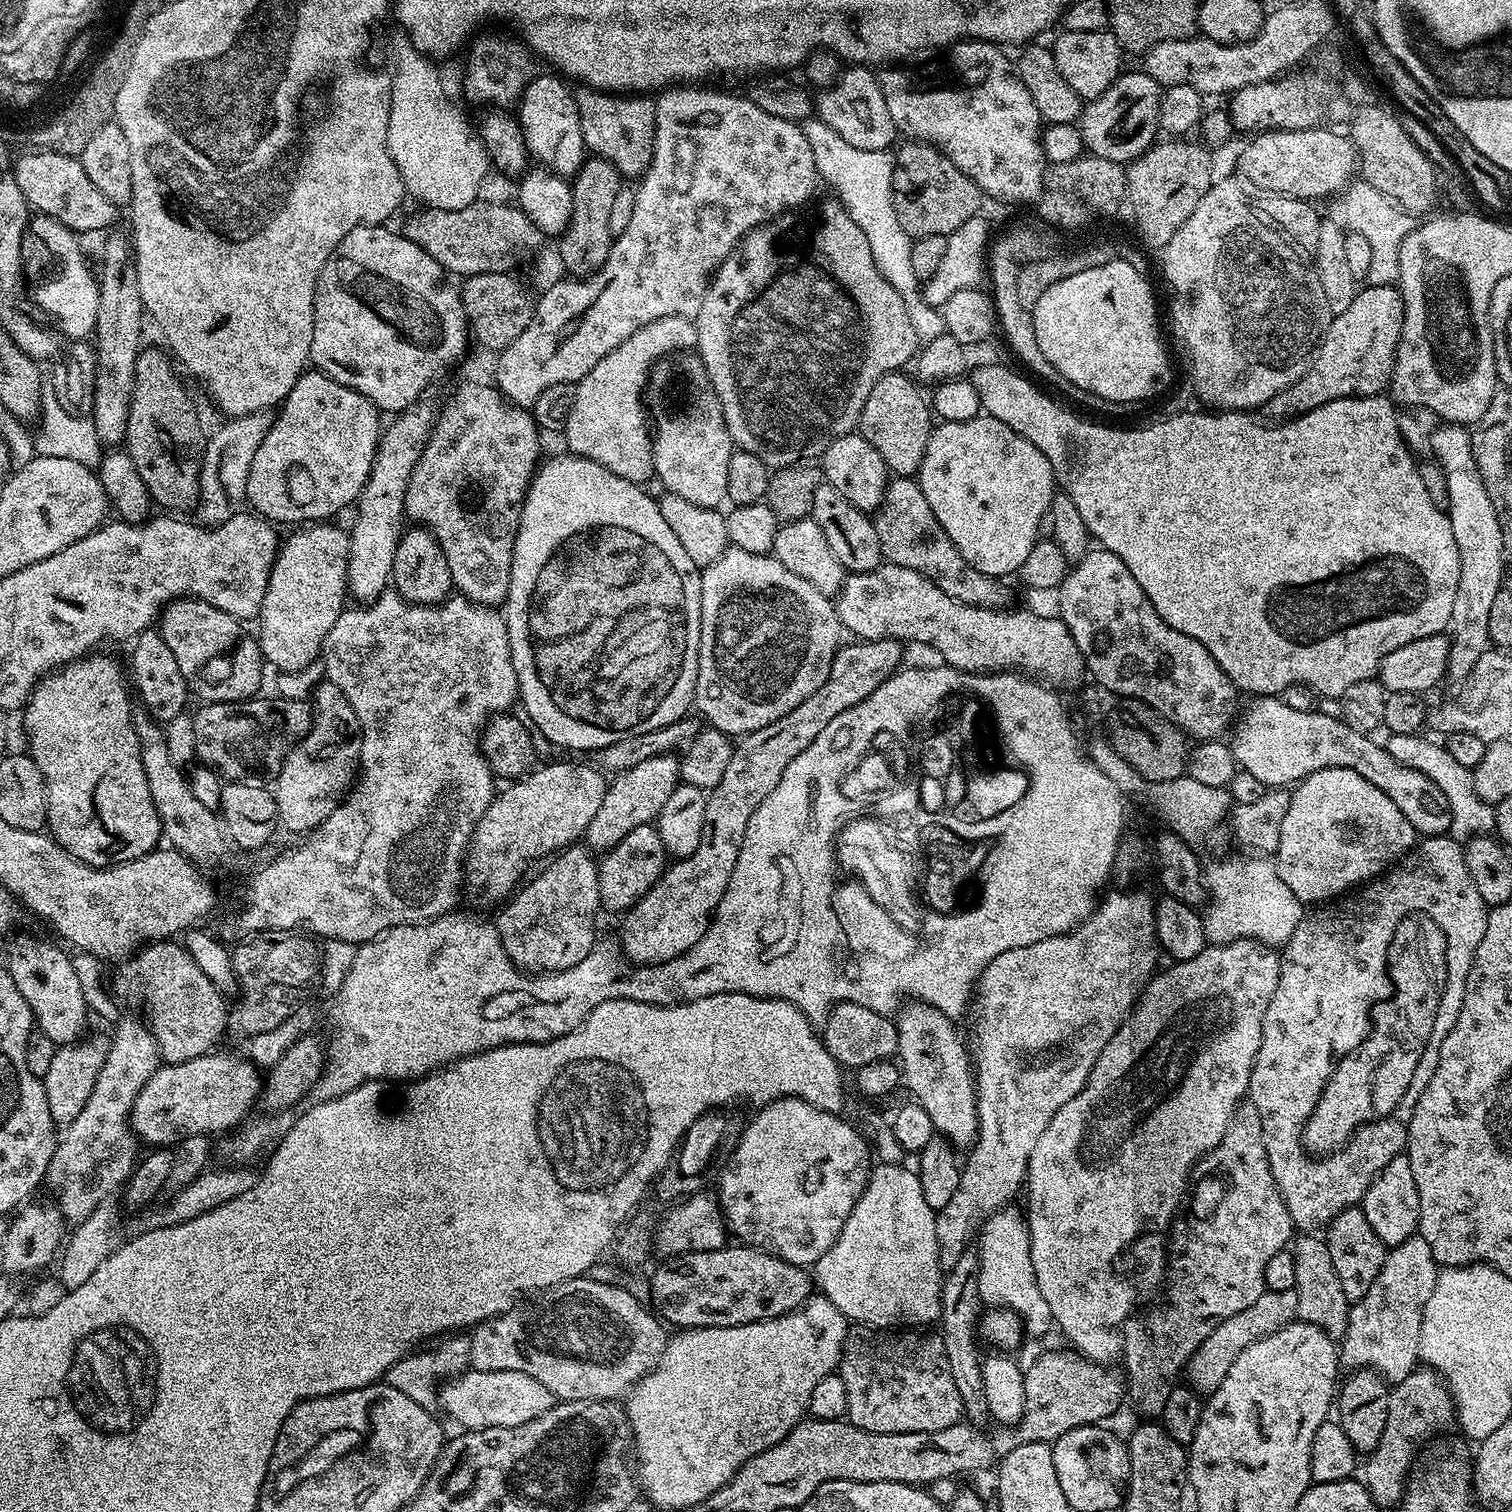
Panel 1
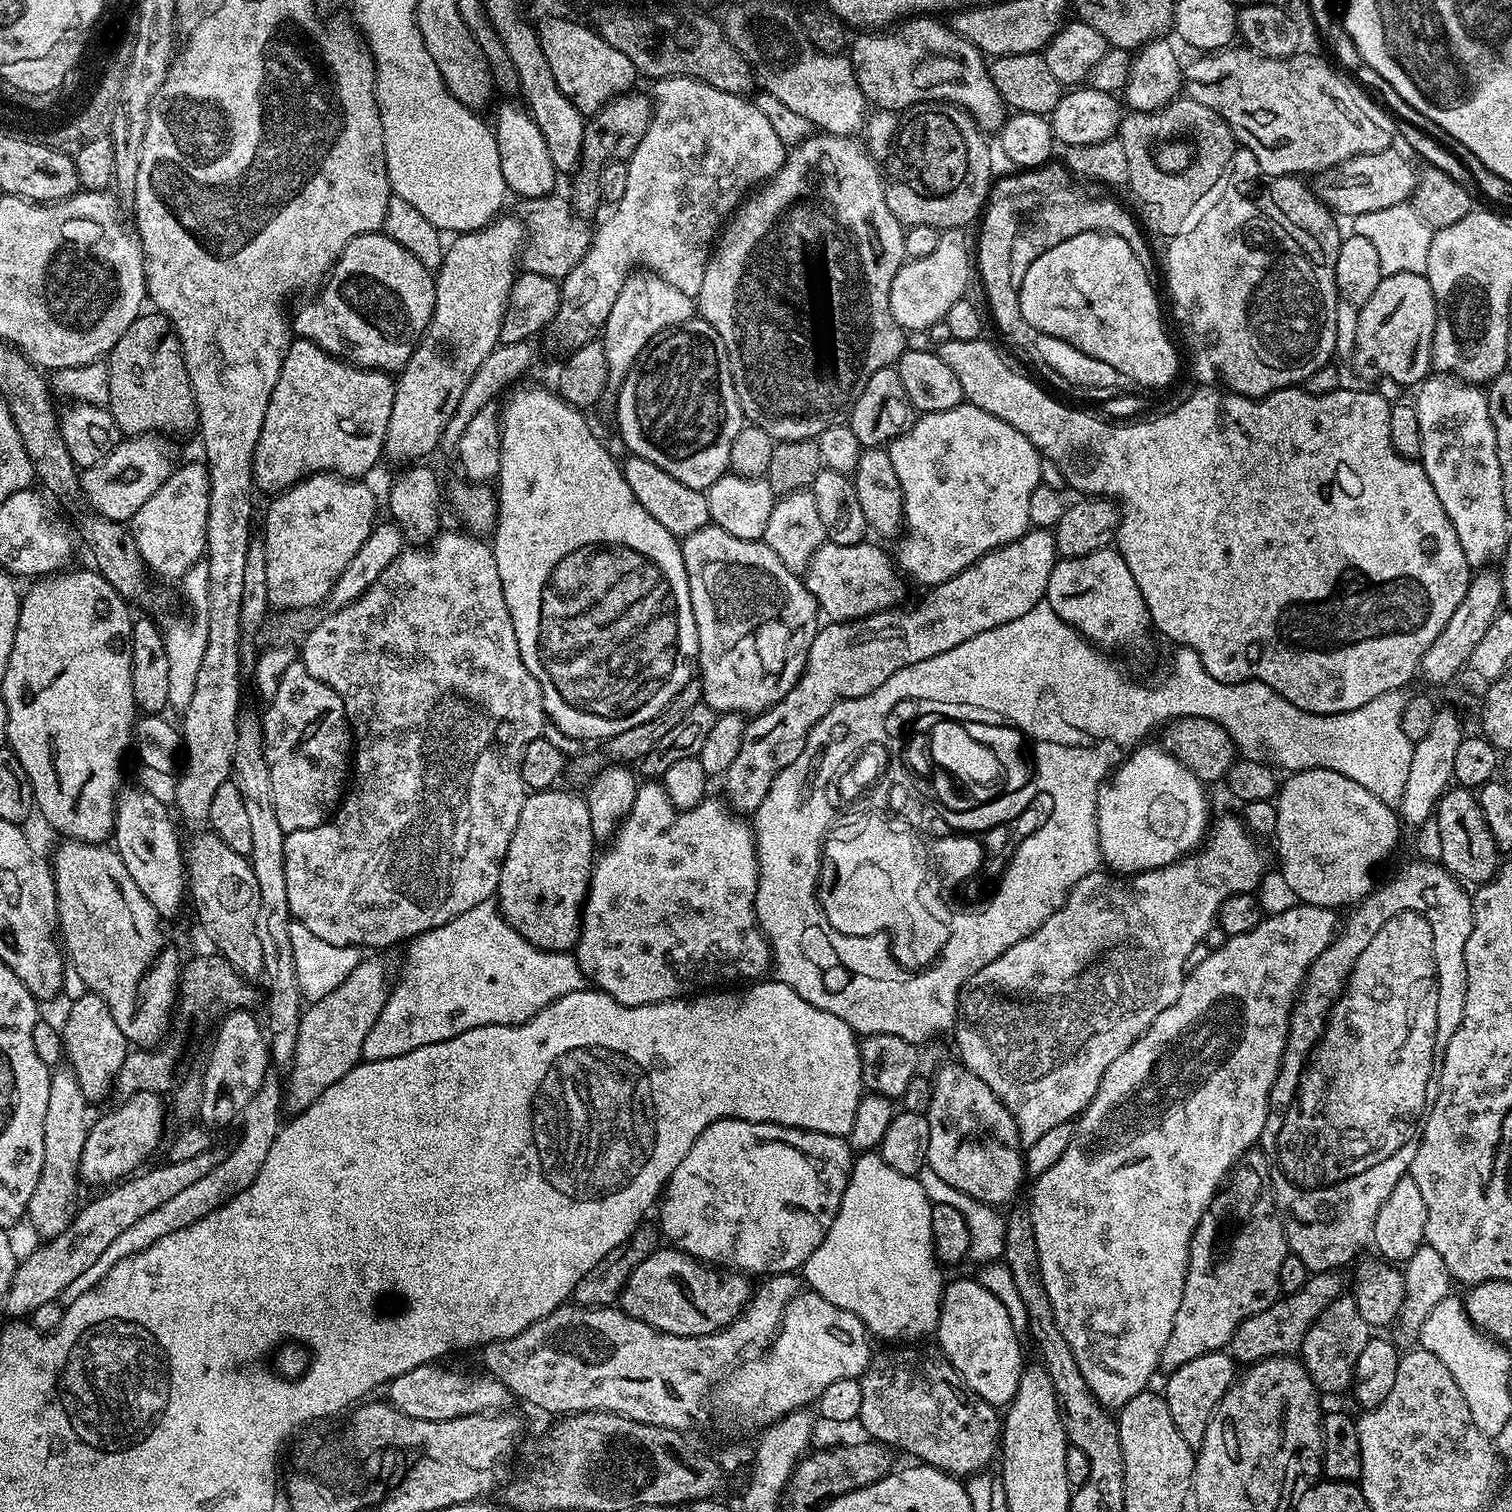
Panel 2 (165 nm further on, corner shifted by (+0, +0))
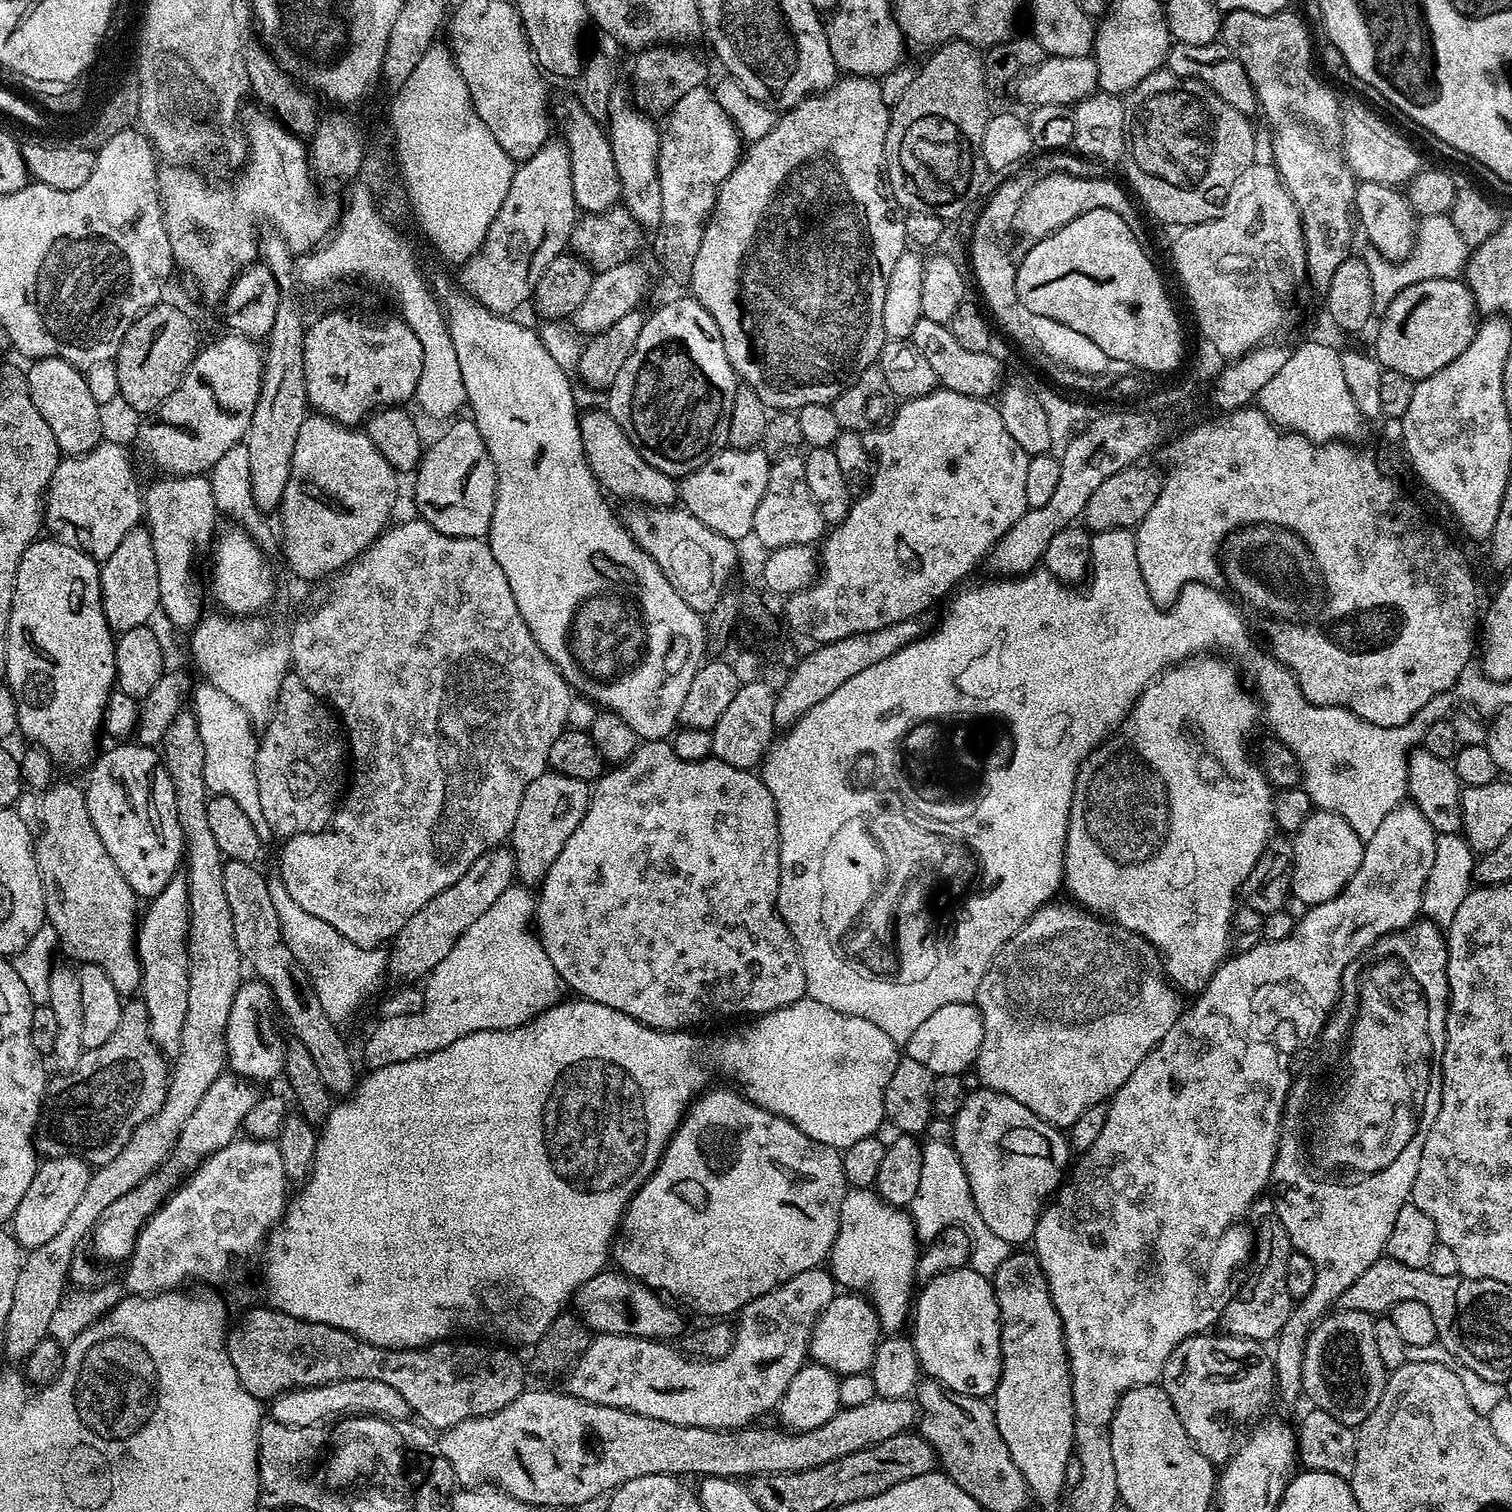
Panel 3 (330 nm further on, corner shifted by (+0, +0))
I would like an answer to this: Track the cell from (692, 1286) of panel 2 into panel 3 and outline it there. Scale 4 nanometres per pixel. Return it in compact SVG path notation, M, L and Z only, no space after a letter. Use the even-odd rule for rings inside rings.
M605 1270L594 1274L590 1282L582 1282L582 1286L578 1286L572 1295L570 1304L575 1315L596 1334L641 1336L643 1340L668 1342L671 1336L679 1337L685 1331L679 1312L681 1309L675 1303L669 1302L656 1289L647 1288L642 1281L633 1280L619 1270Z

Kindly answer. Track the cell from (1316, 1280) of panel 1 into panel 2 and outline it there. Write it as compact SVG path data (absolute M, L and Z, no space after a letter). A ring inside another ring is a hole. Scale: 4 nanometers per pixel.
M1341 1294L1320 1317L1308 1328L1308 1333L1304 1339L1304 1345L1300 1347L1299 1355L1302 1357L1304 1368L1310 1374L1310 1378L1316 1383L1317 1389L1324 1392L1344 1392L1347 1393L1352 1386L1352 1371L1358 1362L1358 1354L1362 1354L1362 1346L1370 1339L1370 1329L1362 1314L1358 1314L1355 1295Z

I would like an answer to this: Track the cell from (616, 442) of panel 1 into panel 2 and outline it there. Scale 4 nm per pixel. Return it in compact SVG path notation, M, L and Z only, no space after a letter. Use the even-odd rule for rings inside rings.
M636 270L625 276L622 290L610 306L610 314L602 329L602 343L608 367L608 384L618 386L626 378L630 366L642 354L642 350L665 328L673 328L693 319L693 297L682 294L674 286L647 270Z

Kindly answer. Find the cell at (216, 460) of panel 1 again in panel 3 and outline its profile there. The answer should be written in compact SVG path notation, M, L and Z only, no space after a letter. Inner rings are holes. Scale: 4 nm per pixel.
M137 526L130 530L130 534L122 538L118 550L100 564L100 593L102 610L113 633L134 630L134 626L148 624L151 616L157 615L160 607L158 562L154 558L152 535L147 527Z

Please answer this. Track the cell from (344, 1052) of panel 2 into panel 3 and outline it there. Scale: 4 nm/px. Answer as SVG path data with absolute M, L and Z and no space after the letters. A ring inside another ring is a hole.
M508 846L492 848L488 852L483 852L462 874L454 886L442 890L442 894L434 894L402 930L394 937L396 949L390 952L390 964L400 976L420 976L427 977L429 972L454 950L454 942L466 934L466 930L473 922L478 922L478 917L486 910L490 910L490 905L498 899L498 894L506 890L517 879L516 859L512 857L512 849Z

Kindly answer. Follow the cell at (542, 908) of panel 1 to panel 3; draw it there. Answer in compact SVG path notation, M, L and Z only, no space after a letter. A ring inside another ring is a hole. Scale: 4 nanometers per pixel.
M551 770L534 778L534 782L526 786L526 794L522 794L522 806L518 810L518 818L514 818L510 837L512 857L516 859L516 874L525 885L539 885L550 866L554 866L554 858L558 858L558 854L562 854L562 846L566 846L566 838L578 830L578 822L582 822L586 814L589 795L589 781L566 778L566 774Z

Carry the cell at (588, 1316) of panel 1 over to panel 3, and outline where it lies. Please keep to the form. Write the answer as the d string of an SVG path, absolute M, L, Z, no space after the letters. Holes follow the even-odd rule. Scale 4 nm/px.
M827 1267L811 1268L810 1270L802 1270L802 1274L798 1274L794 1278L790 1278L786 1282L776 1285L774 1290L770 1290L766 1294L762 1294L758 1298L754 1298L754 1302L750 1302L744 1308L740 1309L734 1320L734 1335L732 1337L732 1350L721 1360L701 1360L693 1358L683 1351L668 1348L667 1343L658 1340L643 1340L641 1336L619 1336L618 1334L596 1334L589 1339L584 1355L571 1365L570 1371L567 1373L568 1385L566 1391L570 1396L577 1396L579 1400L586 1402L594 1402L602 1406L610 1406L611 1408L621 1408L627 1412L634 1414L642 1414L646 1418L658 1418L662 1422L674 1422L678 1426L698 1426L699 1428L746 1428L749 1427L759 1416L764 1416L768 1411L775 1409L780 1403L782 1394L786 1394L786 1386L790 1386L790 1378L794 1378L794 1374L798 1374L798 1370L803 1368L809 1359L808 1344L812 1340L812 1331L818 1322L818 1318L826 1310L826 1306L830 1306L830 1302L838 1295L838 1285L835 1278Z

